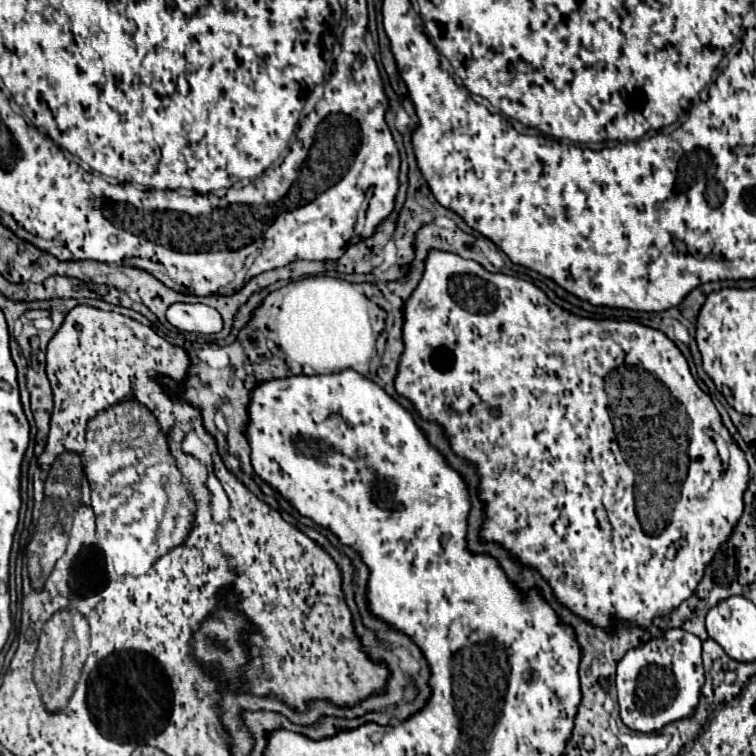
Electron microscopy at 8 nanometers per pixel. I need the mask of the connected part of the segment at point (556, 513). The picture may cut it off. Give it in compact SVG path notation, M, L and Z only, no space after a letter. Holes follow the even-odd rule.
M432 250L426 258L426 272L412 292L412 298L408 298L404 314L404 354L396 376L396 392L412 400L422 418L442 424L452 442L452 450L478 466L480 498L486 502L484 540L500 542L522 564L538 568L550 582L556 598L594 626L608 628L616 618L618 622L630 620L632 624L646 628L654 616L668 614L672 602L690 598L704 574L704 566L712 560L718 546L724 544L724 538L728 538L736 518L742 514L742 494L748 486L748 462L744 452L732 442L712 398L694 382L686 358L666 334L636 322L598 322L572 316L552 304L540 288L532 290L529 281L488 272L478 262L460 258L458 254ZM622 364L640 366L650 374L608 374ZM488 404L496 404L502 410L502 416L490 416Z

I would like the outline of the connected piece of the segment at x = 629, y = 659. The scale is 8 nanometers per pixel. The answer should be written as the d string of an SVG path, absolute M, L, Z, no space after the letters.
M672 628L662 638L652 638L626 652L616 668L617 703L622 722L634 732L654 732L666 724L692 716L704 684L702 642L698 636Z

